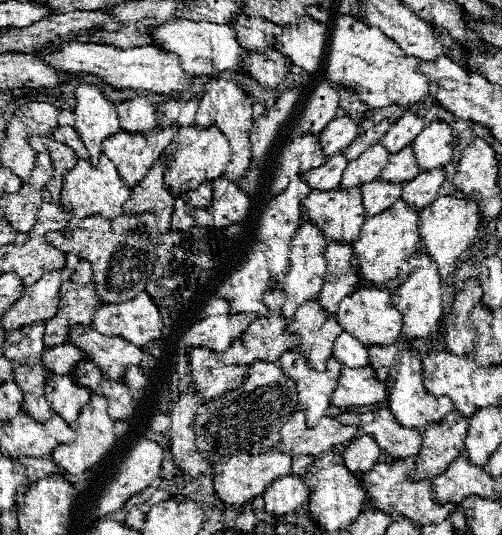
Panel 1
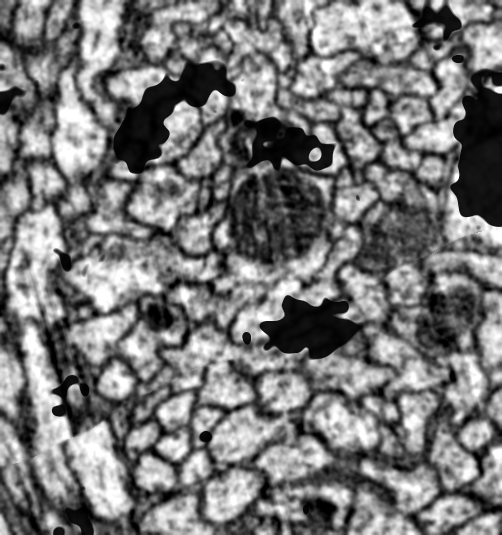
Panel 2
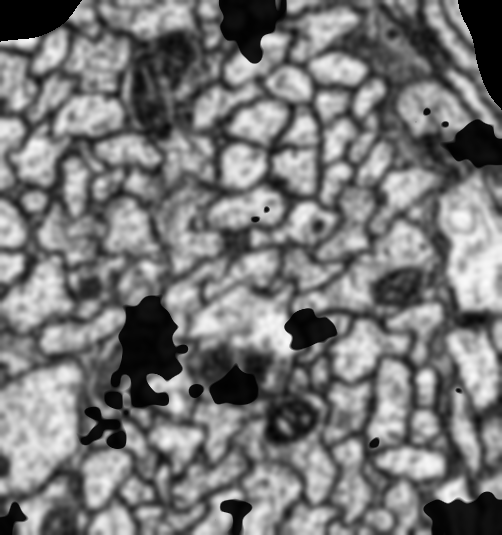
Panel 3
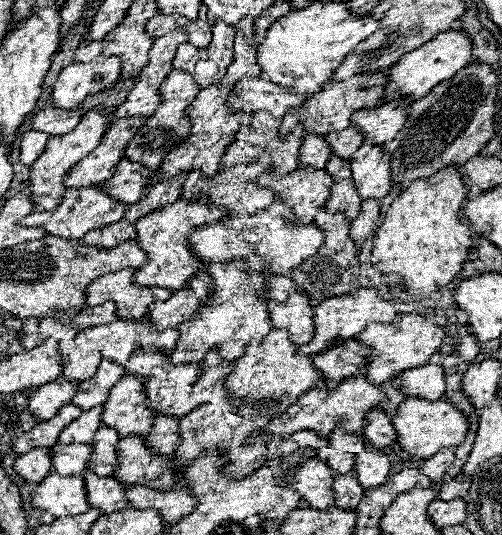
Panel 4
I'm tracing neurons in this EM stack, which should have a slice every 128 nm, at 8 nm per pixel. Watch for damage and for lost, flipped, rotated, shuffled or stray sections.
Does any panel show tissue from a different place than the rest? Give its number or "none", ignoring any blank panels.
none

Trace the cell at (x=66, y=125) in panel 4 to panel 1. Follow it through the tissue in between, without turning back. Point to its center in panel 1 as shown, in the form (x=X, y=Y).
(x=138, y=115)

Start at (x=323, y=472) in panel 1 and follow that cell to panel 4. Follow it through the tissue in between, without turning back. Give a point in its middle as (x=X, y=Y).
(x=423, y=428)

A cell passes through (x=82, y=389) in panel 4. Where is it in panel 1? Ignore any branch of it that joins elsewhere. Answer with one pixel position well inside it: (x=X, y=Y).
(x=328, y=177)

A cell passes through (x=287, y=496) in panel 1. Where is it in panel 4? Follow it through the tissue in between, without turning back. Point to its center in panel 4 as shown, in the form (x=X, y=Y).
(x=427, y=380)

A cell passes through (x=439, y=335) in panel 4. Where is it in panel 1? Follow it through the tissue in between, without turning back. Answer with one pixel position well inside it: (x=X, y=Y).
(x=243, y=476)

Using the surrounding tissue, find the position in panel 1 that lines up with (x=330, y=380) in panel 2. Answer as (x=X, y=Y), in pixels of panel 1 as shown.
(x=343, y=303)

